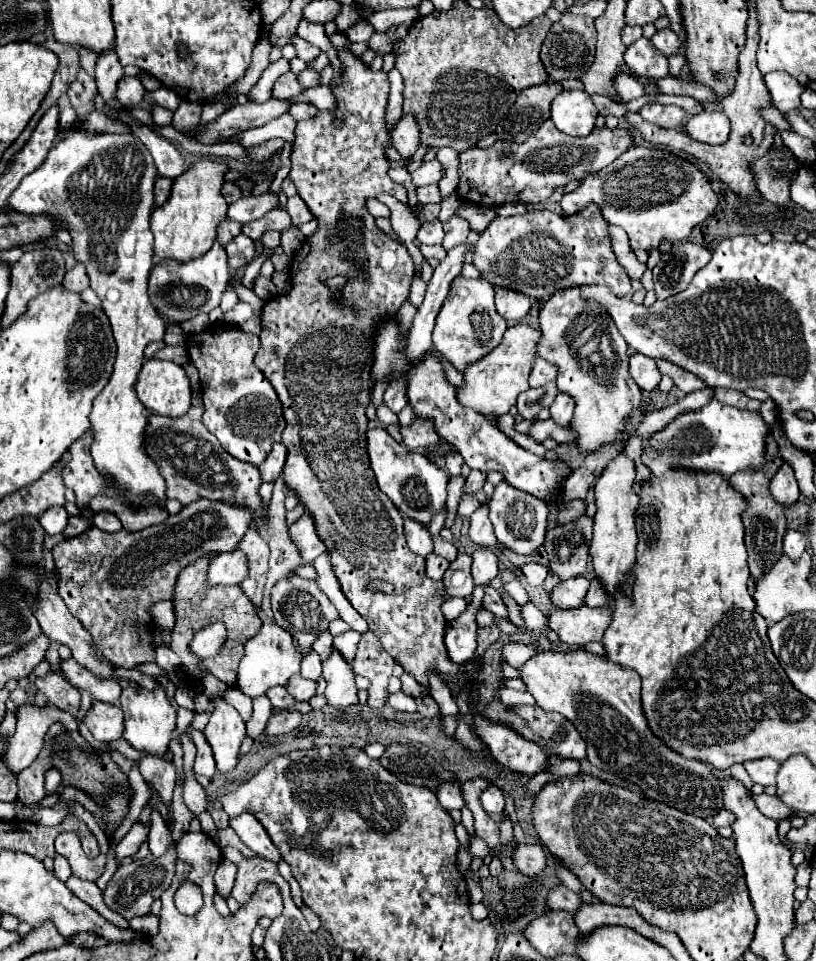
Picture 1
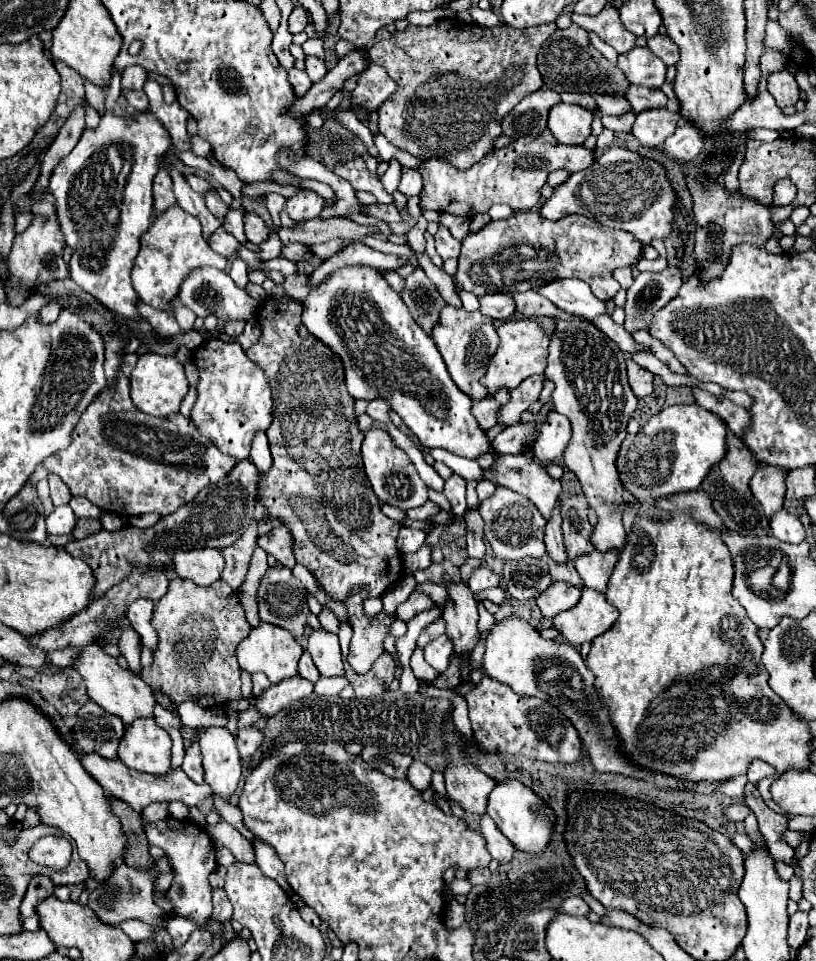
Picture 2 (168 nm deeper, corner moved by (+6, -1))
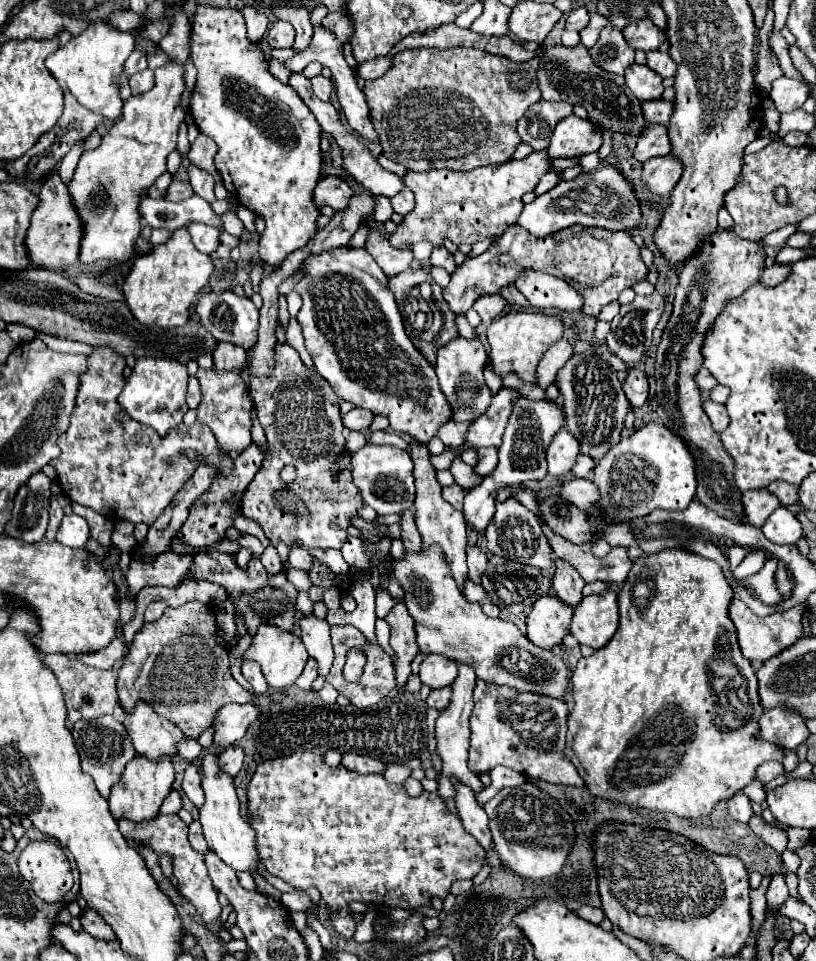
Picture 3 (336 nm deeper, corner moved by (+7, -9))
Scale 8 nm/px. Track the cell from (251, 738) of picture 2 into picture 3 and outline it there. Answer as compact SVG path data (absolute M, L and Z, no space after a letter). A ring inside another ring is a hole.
M230 746L224 752L220 752L220 756L218 756L218 768L222 772L226 772L228 776L236 776L240 772L240 768L242 768L242 760L244 760L242 748Z

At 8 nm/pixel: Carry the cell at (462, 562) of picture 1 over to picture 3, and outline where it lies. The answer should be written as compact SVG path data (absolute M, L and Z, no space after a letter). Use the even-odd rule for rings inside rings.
M398 602L390 614L386 616L386 622L390 626L390 646L396 654L392 660L394 666L394 678L396 678L396 688L398 692L404 690L406 680L410 672L410 662L418 654L418 642L416 642L416 632L414 632L414 620L406 610L404 602Z

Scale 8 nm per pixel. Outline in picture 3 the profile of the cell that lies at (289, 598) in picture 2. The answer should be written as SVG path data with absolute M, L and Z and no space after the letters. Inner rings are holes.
M204 550L204 552L194 554L194 562L192 562L192 566L184 578L186 580L188 578L208 580L208 582L216 582L222 588L226 588L228 596L234 598L234 606L242 614L244 626L252 638L254 638L260 624L278 624L282 630L294 628L294 610L296 610L298 590L286 578L284 572L268 574L264 570L260 558L252 558L246 568L240 568L230 554L224 554L218 550Z

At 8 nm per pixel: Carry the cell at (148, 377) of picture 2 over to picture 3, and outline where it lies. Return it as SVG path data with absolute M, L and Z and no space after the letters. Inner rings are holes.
M138 358L132 374L126 378L126 384L118 396L118 404L138 422L152 426L160 436L178 424L186 414L186 388L188 388L188 370L186 364L172 358Z

